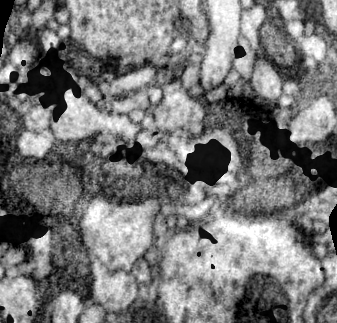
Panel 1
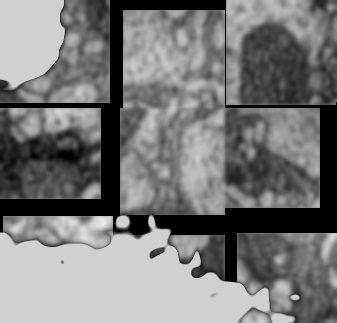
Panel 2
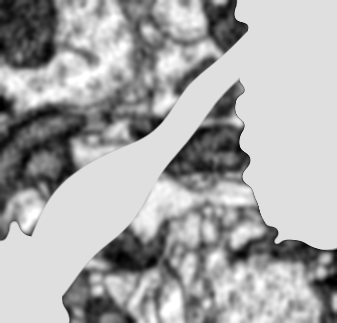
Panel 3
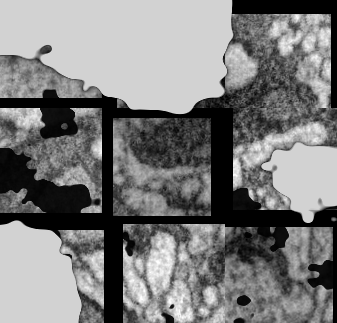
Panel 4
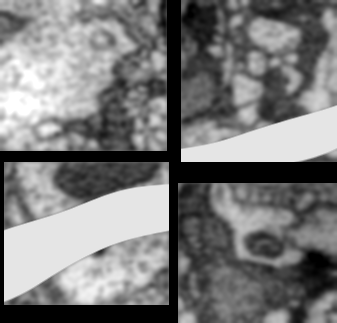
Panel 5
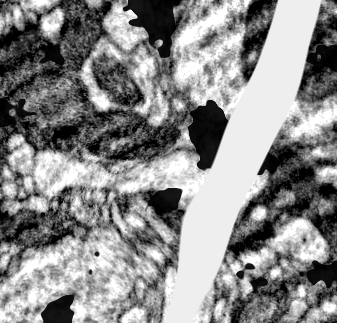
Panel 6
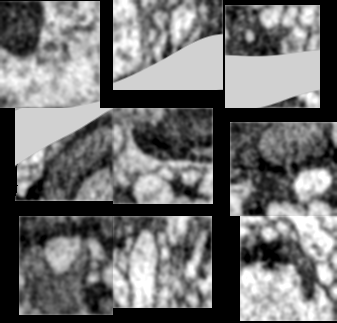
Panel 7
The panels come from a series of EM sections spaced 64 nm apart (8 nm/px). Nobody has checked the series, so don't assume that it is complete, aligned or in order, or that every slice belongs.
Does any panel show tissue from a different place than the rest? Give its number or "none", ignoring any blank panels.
none

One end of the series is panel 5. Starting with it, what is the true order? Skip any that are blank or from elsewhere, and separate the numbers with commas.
5, 2, 6, 3, 1, 7, 4

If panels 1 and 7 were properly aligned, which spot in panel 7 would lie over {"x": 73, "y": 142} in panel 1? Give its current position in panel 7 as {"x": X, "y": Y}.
{"x": 277, "y": 191}

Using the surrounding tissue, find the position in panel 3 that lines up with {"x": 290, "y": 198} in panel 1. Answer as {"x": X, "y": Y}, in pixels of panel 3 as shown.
{"x": 15, "y": 131}

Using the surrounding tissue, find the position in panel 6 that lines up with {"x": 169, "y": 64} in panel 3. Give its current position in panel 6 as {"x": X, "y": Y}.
{"x": 146, "y": 71}

